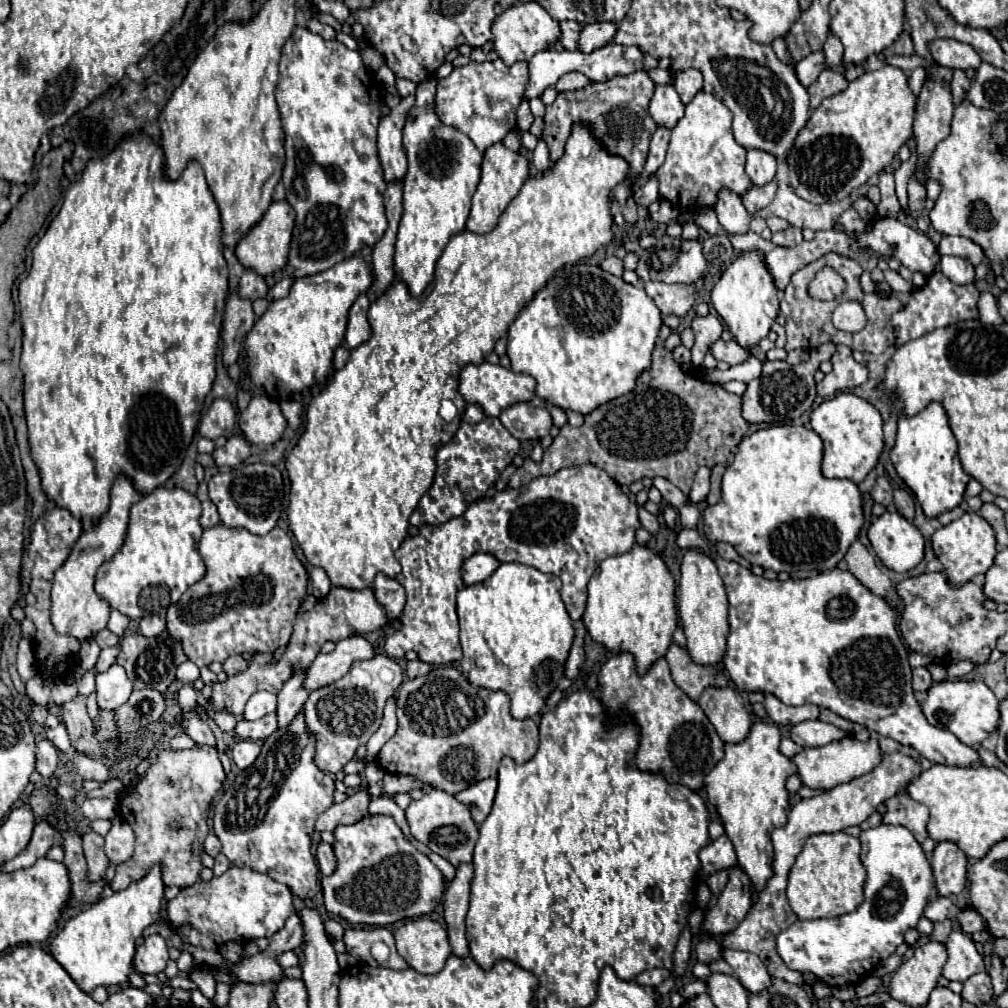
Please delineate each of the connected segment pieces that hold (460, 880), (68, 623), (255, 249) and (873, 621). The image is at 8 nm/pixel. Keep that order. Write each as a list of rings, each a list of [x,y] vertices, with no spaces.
[[[472,863],[458,865],[456,877],[446,889],[446,901],[444,901],[444,919],[446,919],[446,931],[448,941],[452,947],[452,955],[456,957],[468,957],[468,941],[464,931],[464,917],[468,911],[468,891],[470,891],[470,879],[472,879]]]
[[[120,475],[112,487],[112,493],[110,493],[108,513],[90,531],[84,531],[80,535],[80,539],[72,547],[68,559],[64,561],[64,565],[54,573],[50,619],[58,633],[64,633],[64,635],[84,641],[84,639],[96,637],[98,631],[106,629],[110,607],[96,595],[94,577],[96,577],[98,567],[102,563],[110,561],[110,557],[114,557],[114,553],[118,553],[118,549],[122,549],[122,541],[126,539],[130,509],[140,499],[142,499],[142,495],[134,489],[132,481],[124,475]]]
[[[272,203],[270,209],[264,213],[262,221],[250,229],[246,237],[242,237],[236,245],[236,257],[246,269],[254,269],[254,273],[262,273],[262,277],[272,277],[280,269],[286,267],[288,261],[288,249],[290,249],[290,237],[294,227],[294,209],[286,203]]]
[[[716,557],[716,567],[730,603],[730,635],[722,663],[726,675],[732,679],[738,691],[762,691],[776,695],[786,705],[812,703],[830,709],[852,723],[860,723],[878,735],[898,741],[900,745],[914,747],[922,757],[938,765],[980,765],[980,755],[976,749],[960,743],[950,731],[932,727],[926,721],[912,693],[908,653],[894,625],[896,613],[886,599],[880,599],[868,591],[852,573],[832,569],[810,579],[768,581],[722,557]]]

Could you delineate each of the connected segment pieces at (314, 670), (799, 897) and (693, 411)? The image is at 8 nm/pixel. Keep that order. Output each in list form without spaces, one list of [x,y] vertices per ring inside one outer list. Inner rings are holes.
[[[352,635],[344,641],[338,641],[336,649],[332,653],[328,653],[328,655],[320,653],[316,657],[314,663],[306,671],[306,681],[302,685],[306,691],[320,689],[320,687],[330,685],[330,683],[338,681],[340,677],[344,677],[354,661],[364,661],[364,659],[372,659],[372,657],[374,657],[372,645],[360,635]]]
[[[846,833],[810,835],[804,843],[802,853],[796,857],[788,873],[788,903],[798,919],[820,919],[838,917],[854,911],[862,899],[862,885],[866,871],[860,863],[860,841]]]
[[[658,343],[652,353],[652,367],[638,377],[634,391],[594,409],[586,415],[582,427],[564,425],[544,451],[542,463],[536,465],[526,459],[510,477],[508,489],[518,489],[532,479],[554,475],[570,465],[592,463],[604,469],[618,485],[660,475],[688,495],[698,467],[714,467],[716,459],[728,463],[732,449],[748,433],[748,423],[740,413],[742,399],[738,395],[726,393],[720,385],[704,383],[698,375],[682,373],[672,353]]]

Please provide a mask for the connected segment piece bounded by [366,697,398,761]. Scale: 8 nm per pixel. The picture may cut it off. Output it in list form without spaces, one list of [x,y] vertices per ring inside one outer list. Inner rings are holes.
[[[390,697],[390,701],[386,701],[386,707],[384,707],[384,721],[380,725],[380,729],[370,737],[368,741],[368,753],[366,753],[366,759],[374,759],[376,753],[382,749],[382,745],[396,733],[398,729],[398,721],[396,721],[396,699]]]

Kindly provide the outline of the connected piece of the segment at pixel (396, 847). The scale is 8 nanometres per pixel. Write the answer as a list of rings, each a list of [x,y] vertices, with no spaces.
[[[368,815],[354,825],[340,825],[334,831],[336,839],[332,843],[336,855],[336,869],[332,875],[322,875],[322,893],[328,913],[338,915],[354,925],[380,925],[386,927],[404,917],[426,915],[436,909],[444,895],[444,877],[438,867],[418,851],[402,833],[402,829],[388,815]]]

